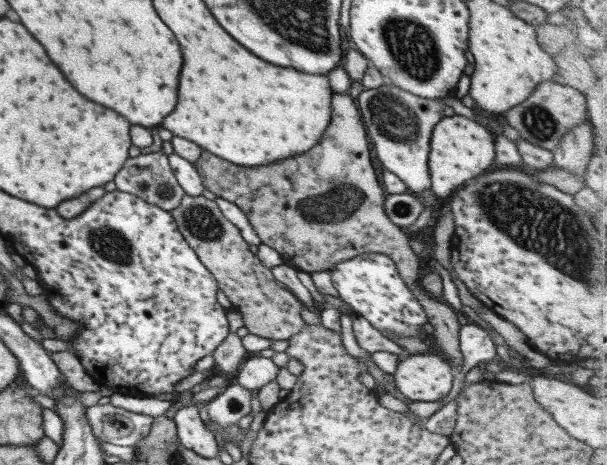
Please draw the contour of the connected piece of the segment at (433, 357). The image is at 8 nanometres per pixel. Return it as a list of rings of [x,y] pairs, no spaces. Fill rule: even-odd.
[[[432,352],[408,356],[406,359],[396,364],[396,370],[393,374],[394,386],[396,390],[402,393],[410,401],[440,401],[446,395],[451,387],[454,373],[449,363],[440,358],[439,355]]]

